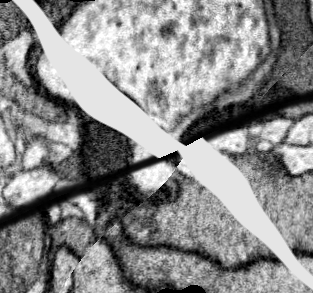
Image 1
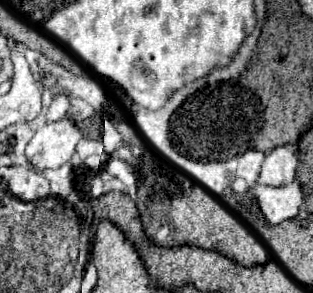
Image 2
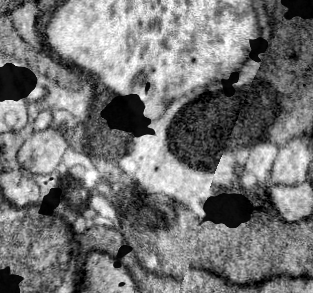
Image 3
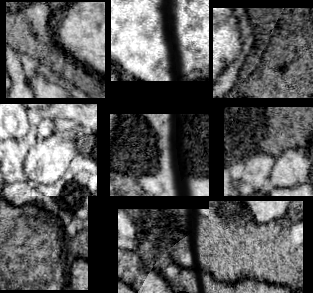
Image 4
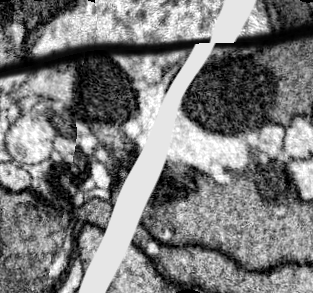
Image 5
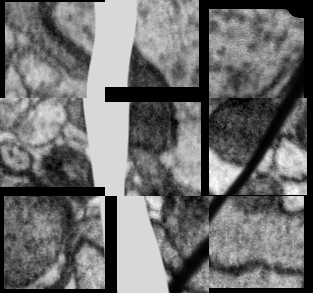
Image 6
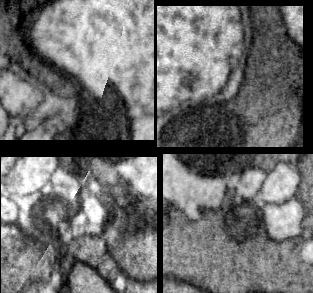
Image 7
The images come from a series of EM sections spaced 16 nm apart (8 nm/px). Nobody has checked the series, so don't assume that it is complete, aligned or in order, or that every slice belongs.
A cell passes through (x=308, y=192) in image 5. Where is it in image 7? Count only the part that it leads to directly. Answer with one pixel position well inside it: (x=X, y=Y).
(x=283, y=222)

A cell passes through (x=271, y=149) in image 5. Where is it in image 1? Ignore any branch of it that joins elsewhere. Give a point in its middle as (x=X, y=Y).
(x=276, y=129)

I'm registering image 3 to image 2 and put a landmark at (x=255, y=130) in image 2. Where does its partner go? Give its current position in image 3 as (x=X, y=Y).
(x=270, y=118)

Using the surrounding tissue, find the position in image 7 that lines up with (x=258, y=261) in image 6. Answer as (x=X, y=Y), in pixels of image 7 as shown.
(x=259, y=290)

